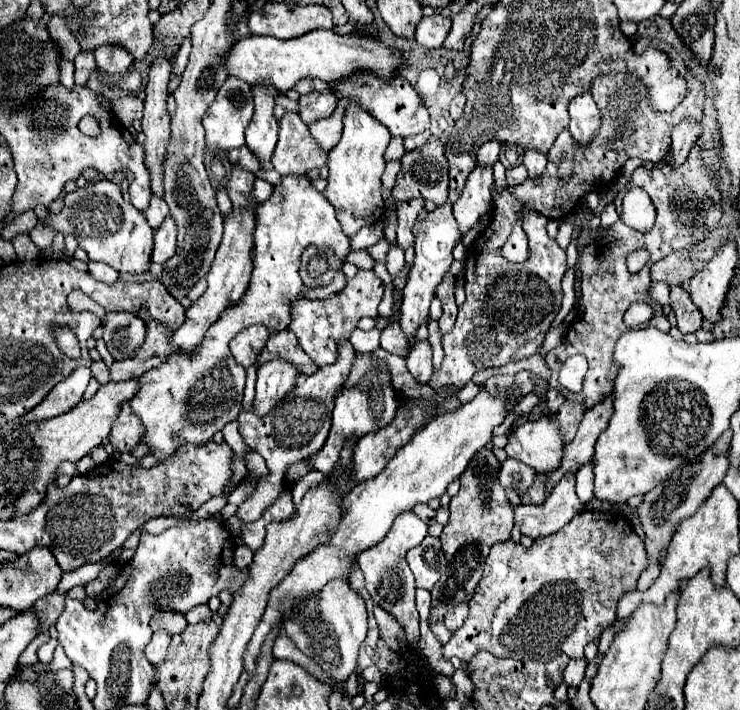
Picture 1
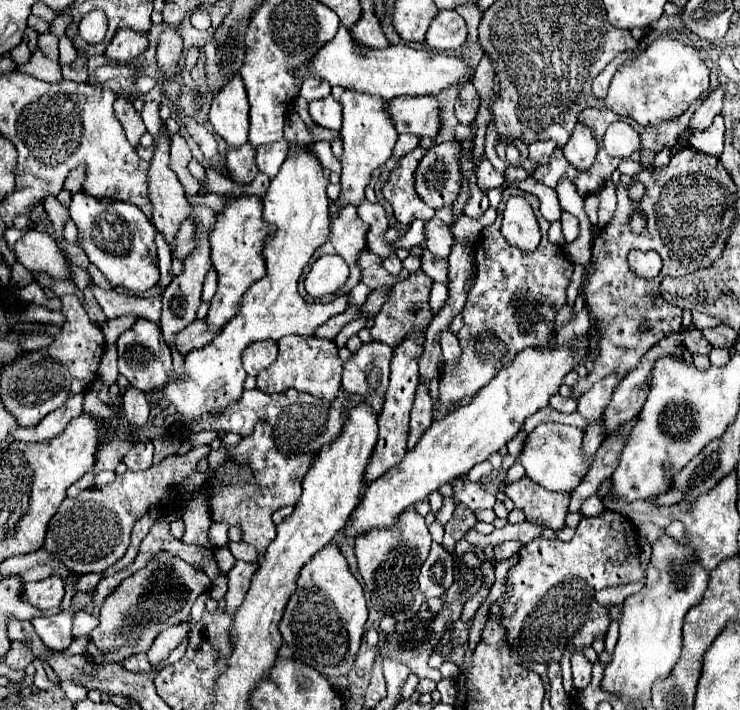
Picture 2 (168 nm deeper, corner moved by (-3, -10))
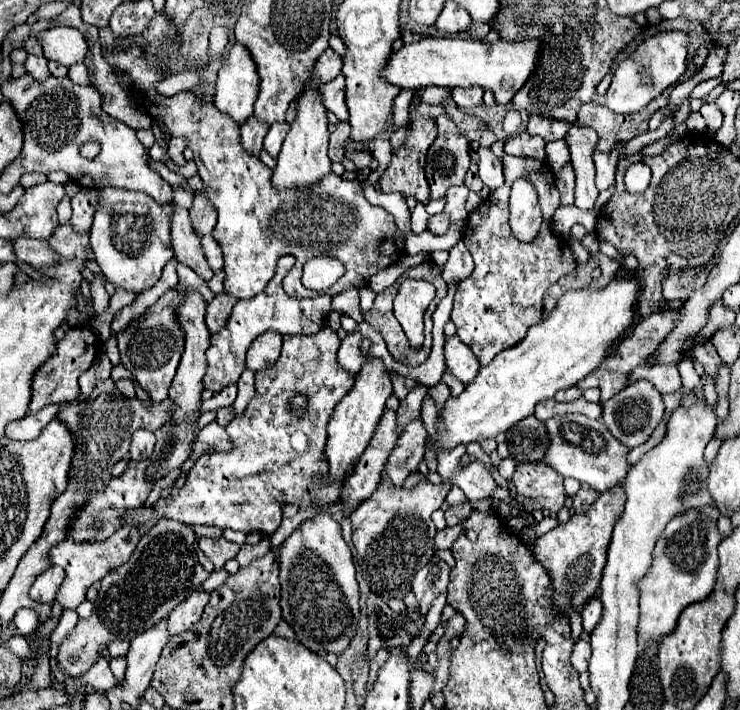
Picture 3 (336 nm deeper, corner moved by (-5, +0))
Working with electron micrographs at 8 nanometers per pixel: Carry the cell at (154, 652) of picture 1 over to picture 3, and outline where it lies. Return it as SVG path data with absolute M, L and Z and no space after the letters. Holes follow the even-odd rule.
M201 588L195 590L181 606L177 606L169 618L167 618L167 630L169 630L169 636L177 636L185 630L189 630L193 624L197 624L197 620L201 618L203 614L203 608L209 600L209 594L203 592Z

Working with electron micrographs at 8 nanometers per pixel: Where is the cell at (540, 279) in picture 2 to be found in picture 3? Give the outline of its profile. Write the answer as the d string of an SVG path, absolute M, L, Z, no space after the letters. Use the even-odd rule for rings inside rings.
M507 154L503 156L503 166L505 184L493 190L481 208L469 214L463 242L475 260L475 270L457 286L451 312L451 320L457 326L457 336L471 348L471 352L475 352L481 368L505 348L519 344L527 336L527 330L543 320L543 296L547 288L573 272L577 266L569 244L551 232L551 218L559 208L559 192L555 188L551 170L545 166L545 162ZM521 176L527 177L535 186L543 210L543 226L537 238L529 244L517 242L509 230L509 188Z

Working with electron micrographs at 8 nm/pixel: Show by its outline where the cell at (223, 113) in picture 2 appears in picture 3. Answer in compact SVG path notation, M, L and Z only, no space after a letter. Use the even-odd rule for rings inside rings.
M235 42L219 70L215 108L243 124L253 114L257 88L259 80L251 56L241 44Z

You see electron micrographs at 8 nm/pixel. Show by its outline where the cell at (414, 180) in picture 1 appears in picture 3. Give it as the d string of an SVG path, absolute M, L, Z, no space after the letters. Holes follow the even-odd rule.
M443 134L427 152L427 182L431 198L443 198L447 188L461 186L469 170L469 140L463 134Z

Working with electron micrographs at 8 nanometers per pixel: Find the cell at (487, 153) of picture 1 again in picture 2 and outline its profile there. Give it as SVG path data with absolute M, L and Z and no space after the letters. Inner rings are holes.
M483 156L481 158L481 164L479 164L479 168L477 168L477 178L479 178L479 188L483 188L483 190L491 190L491 188L501 188L501 184L503 184L503 180L505 180L505 176L501 174L501 172L497 172L495 168L493 168L493 164Z

